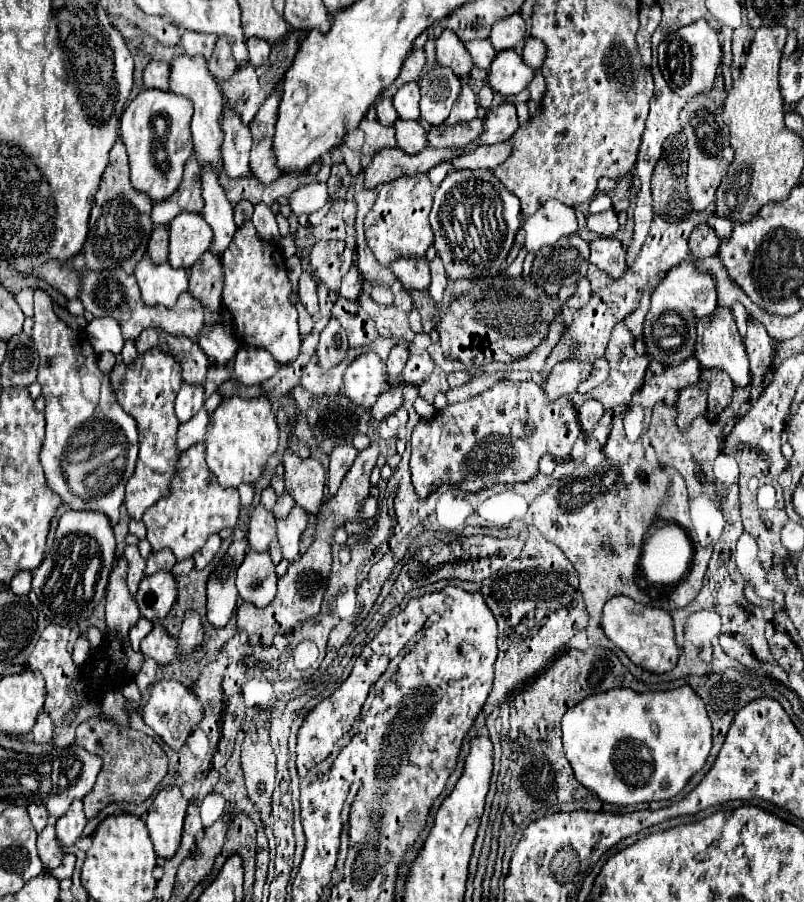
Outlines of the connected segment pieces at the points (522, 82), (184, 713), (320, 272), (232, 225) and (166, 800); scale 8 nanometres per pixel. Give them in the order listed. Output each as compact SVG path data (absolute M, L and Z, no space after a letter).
M502 50L496 54L492 66L488 84L494 92L502 96L512 96L522 92L534 76L534 70L518 56L514 50Z
M160 680L152 686L148 702L142 706L142 720L174 750L180 750L192 732L202 720L202 706L196 696L184 688L178 680Z
M344 240L316 242L310 252L310 266L314 276L326 282L326 286L334 292L338 292L338 284L350 264L354 264L354 252L346 246Z
M208 166L202 170L202 198L204 198L202 216L214 230L212 252L218 256L228 248L238 226L232 216L232 204L228 202L226 192L218 180L218 172Z
M178 786L162 788L156 794L146 816L146 826L158 856L172 858L178 850L186 806L188 800L182 796Z

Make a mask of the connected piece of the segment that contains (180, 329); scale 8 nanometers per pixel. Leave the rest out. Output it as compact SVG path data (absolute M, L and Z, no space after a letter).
M122 268L104 270L104 272L84 270L84 274L80 278L80 300L82 300L84 308L94 314L94 318L106 318L106 316L116 318L122 326L122 334L126 340L138 338L144 328L162 328L170 334L184 334L196 342L198 332L204 326L204 308L190 292L182 292L178 296L178 302L174 304L174 308L166 308L162 304L148 306L140 298L140 288L138 288L134 276L126 274Z

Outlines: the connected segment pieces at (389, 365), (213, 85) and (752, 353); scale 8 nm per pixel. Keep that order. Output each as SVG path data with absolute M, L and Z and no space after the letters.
M396 344L392 350L390 350L390 356L386 360L386 372L390 376L398 376L402 372L402 368L406 366L406 360L408 360L408 348Z
M176 54L170 62L170 92L182 94L192 100L194 116L192 116L192 138L194 138L194 154L200 166L212 164L216 170L222 168L222 132L218 130L218 114L222 114L224 96L218 88L218 82L208 70L208 60L204 56L190 56L190 54Z
M748 320L748 334L744 338L746 352L750 358L750 372L752 378L758 382L764 382L766 376L772 370L772 356L774 356L774 340L768 336L766 328L756 320Z

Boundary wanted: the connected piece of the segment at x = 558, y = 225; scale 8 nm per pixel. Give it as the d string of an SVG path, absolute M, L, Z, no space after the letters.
M548 200L532 216L524 220L524 232L526 232L524 244L528 250L538 252L546 244L556 244L560 236L574 234L576 228L578 220L574 208L558 200Z

